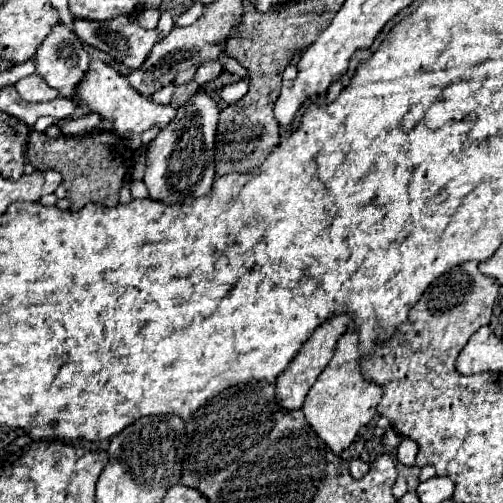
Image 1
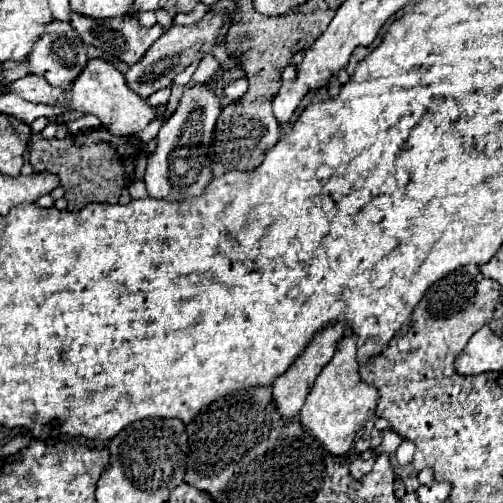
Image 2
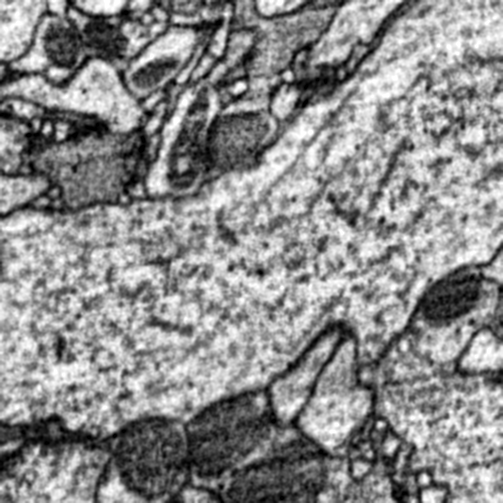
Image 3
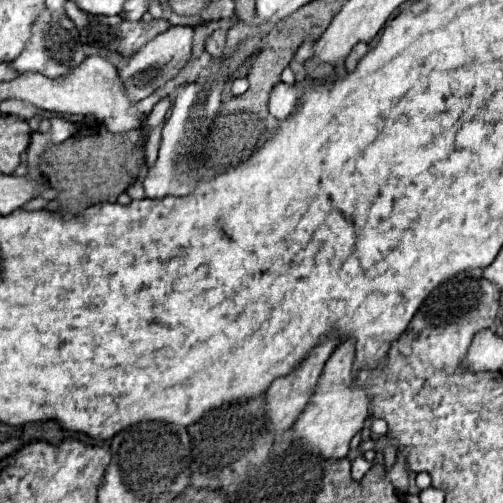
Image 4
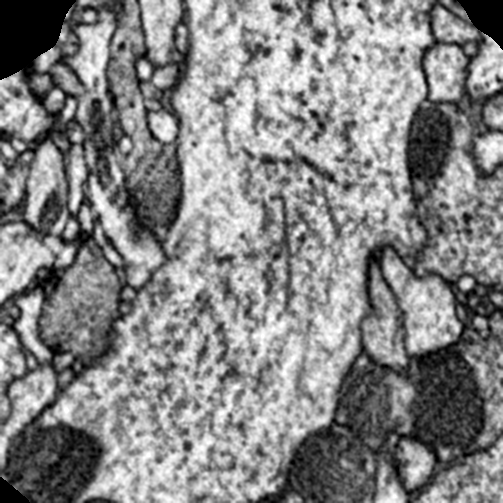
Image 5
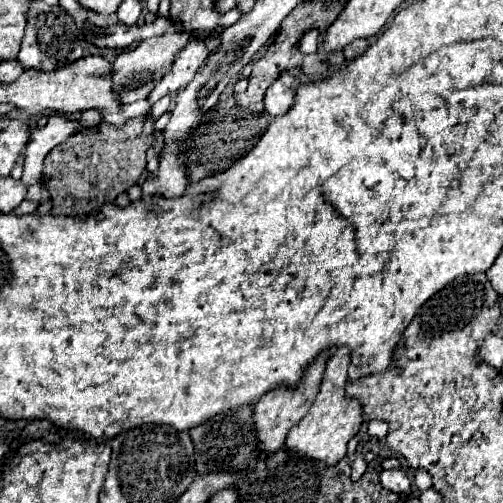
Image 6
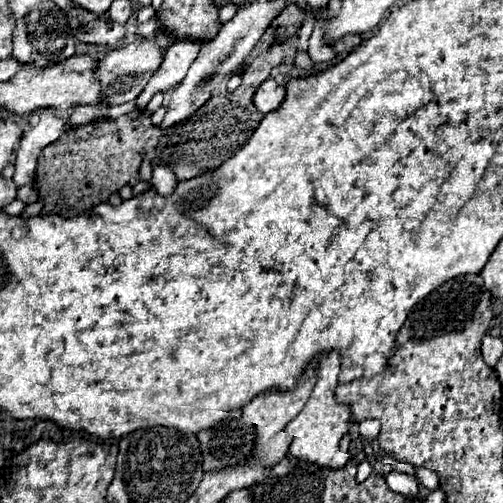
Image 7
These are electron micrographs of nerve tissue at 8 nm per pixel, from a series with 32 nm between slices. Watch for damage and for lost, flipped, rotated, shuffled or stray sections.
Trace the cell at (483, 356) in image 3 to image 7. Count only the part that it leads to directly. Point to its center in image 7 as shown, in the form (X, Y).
(492, 349)

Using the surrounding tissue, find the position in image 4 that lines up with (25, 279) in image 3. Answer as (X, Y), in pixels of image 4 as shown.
(25, 279)

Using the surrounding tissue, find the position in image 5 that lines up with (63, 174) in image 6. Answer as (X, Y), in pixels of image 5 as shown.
(64, 333)

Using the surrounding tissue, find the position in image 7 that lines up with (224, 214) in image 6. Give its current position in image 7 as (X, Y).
(217, 213)

